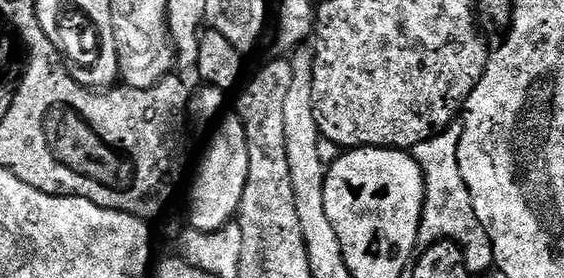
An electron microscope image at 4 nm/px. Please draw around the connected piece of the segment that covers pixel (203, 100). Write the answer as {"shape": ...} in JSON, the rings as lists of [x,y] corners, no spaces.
{"shape":[[[202,85],[201,90],[192,91],[188,117],[202,122],[209,129],[205,138],[205,151],[197,162],[193,183],[189,186],[188,225],[205,233],[221,230],[238,217],[243,188],[249,179],[249,153],[245,129],[236,113],[225,111],[226,91],[216,90],[214,86]]]}

